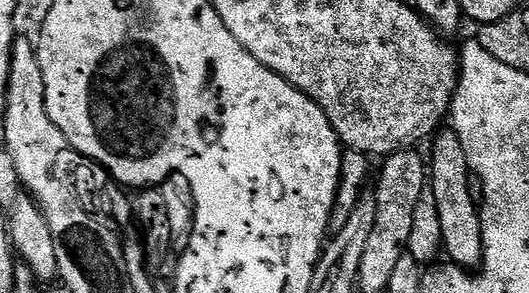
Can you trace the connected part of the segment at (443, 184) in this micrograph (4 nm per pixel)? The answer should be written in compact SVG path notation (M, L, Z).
M440 131L435 134L431 145L430 188L434 195L434 203L438 203L438 219L442 223L444 240L443 252L446 257L448 253L447 260L451 264L469 271L475 270L484 259L482 223L479 208L476 208L469 194L470 170L466 151L462 151L462 139L458 139L454 132Z

